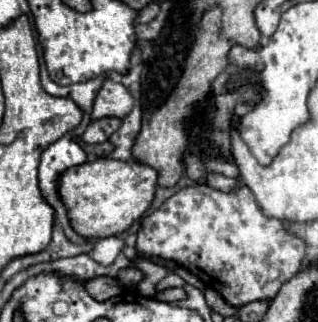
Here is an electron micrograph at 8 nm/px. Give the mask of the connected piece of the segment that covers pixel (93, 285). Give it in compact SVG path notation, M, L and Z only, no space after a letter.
M93 277L85 281L85 289L97 301L107 301L113 295L119 295L123 291L121 285L117 285L117 281L111 277Z

